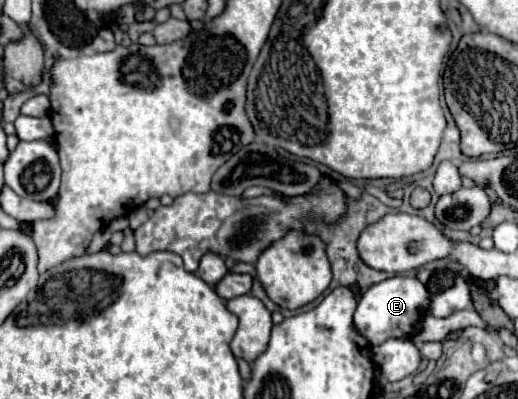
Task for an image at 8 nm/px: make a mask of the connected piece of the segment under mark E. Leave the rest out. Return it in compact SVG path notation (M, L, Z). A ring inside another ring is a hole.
M394 276L374 284L358 300L354 324L372 346L378 346L388 338L402 338L402 330L408 330L408 334L418 334L420 312L428 310L428 302L432 302L432 292L426 288L426 284L422 284L414 276Z

